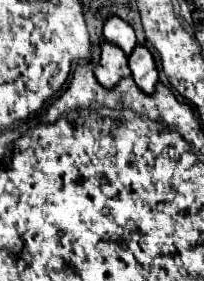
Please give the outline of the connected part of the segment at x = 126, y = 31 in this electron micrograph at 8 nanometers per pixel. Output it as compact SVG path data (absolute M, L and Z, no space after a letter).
M110 17L104 23L104 39L118 45L126 55L130 55L136 47L134 29L126 21L122 21L120 17Z

